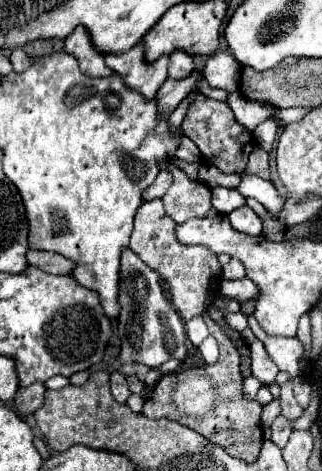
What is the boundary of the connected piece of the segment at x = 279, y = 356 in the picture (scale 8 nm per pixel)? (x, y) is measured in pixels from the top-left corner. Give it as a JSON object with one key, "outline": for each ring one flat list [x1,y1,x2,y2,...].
{"outline":[[253,314,247,316,247,319,248,327,265,344,265,350,267,350,269,358,277,364,277,368,287,372,291,378,295,378,299,374,299,364,301,364,301,354,303,354,301,342,297,338,267,336,258,325]]}

